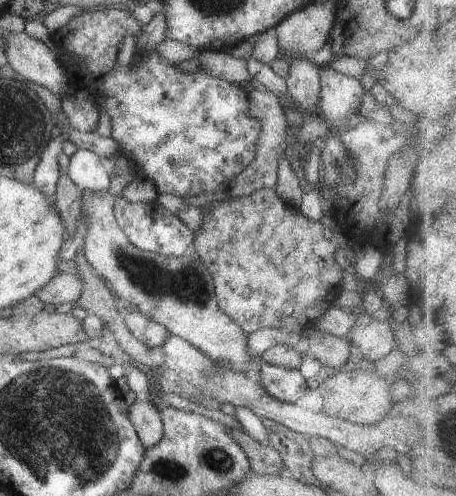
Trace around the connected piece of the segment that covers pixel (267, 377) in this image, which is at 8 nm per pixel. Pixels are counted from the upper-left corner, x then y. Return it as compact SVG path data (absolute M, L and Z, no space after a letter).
M262 365L259 381L270 396L287 403L295 403L311 387L298 369L278 365Z

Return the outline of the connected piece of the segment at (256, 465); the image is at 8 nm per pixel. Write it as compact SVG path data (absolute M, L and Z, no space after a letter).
M228 429L227 433L238 443L250 461L252 472L257 475L278 475L283 464L280 453L267 444L254 440L242 429Z

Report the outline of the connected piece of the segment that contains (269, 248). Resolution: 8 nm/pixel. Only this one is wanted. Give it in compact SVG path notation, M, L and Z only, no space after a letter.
M263 187L255 190L249 196L230 197L224 201L206 203L200 210L203 212L203 227L195 234L192 248L193 253L208 267L213 274L215 282L215 293L220 308L237 322L244 333L253 333L266 327L286 329L295 333L302 333L304 336L314 328L313 324L317 318L322 316L330 307L335 307L334 302L342 289L342 272L344 269L334 262L334 252L338 247L347 246L354 249L354 244L345 238L345 231L336 228L334 231L327 229L320 221L313 221L304 216L298 209L285 203L273 188Z

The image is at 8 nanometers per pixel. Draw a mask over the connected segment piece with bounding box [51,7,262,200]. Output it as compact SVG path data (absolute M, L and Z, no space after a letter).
M98 8L89 10L87 13L83 13L77 17L74 17L64 27L56 29L52 34L54 38L53 47L51 50L59 59L59 63L63 66L67 77L68 86L74 86L74 88L82 88L87 90L92 96L92 100L97 105L96 108L100 110L99 105L102 105L108 118L111 120L112 137L118 142L121 147L122 154L128 158L129 162L133 166L133 173L135 175L141 175L146 179L150 179L155 182L155 187L158 193L166 192L173 194L184 200L194 198L194 196L200 196L204 192L214 192L220 183L235 178L254 160L254 154L256 154L256 142L260 138L260 120L256 117L252 117L248 114L248 99L249 95L245 90L235 84L225 81L223 78L215 77L208 74L206 71L198 68L191 68L188 64L172 65L169 64L166 59L158 55L157 49L150 51L142 59L136 59L137 56L137 36L141 33L143 25L132 15L132 11L121 11L113 8Z

